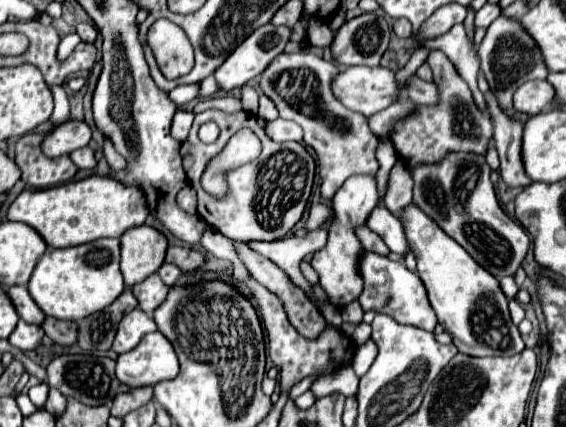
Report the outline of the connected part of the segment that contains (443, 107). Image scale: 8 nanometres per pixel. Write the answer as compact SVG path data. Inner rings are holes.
M431 50L425 62L431 66L433 82L439 88L441 102L433 108L421 106L405 122L395 126L391 140L395 144L397 154L403 156L403 160L409 162L409 166L415 166L417 162L437 162L447 152L453 152L453 150L485 154L485 150L491 142L491 136L493 136L493 124L475 106L465 80L461 76L457 76L449 58L439 50Z

